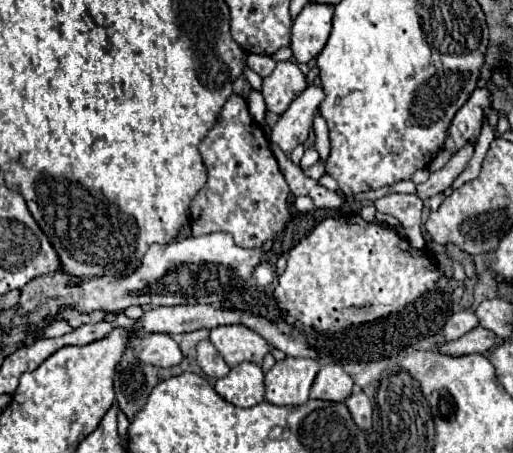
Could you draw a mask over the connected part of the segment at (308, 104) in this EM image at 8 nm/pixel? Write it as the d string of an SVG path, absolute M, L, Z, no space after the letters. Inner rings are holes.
M307 87L273 125L271 141L277 143L285 153L291 153L297 145L303 145L323 97L321 87Z

